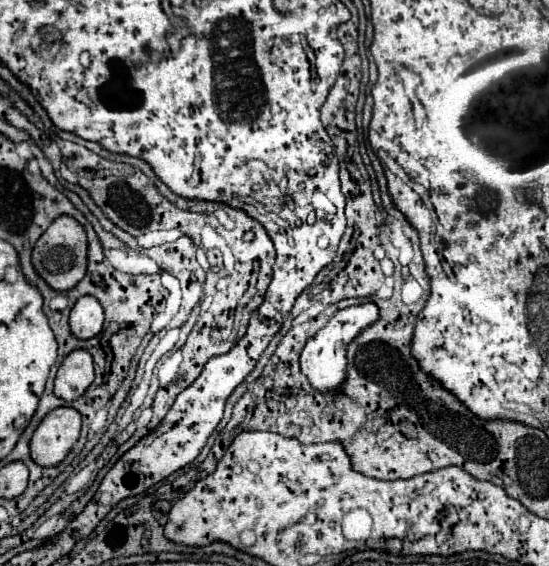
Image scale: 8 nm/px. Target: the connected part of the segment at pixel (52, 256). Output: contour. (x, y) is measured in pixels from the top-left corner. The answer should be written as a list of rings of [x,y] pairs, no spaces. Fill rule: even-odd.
[[[58,216],[34,244],[32,266],[52,290],[66,292],[84,278],[86,262],[88,262],[86,252],[88,252],[88,242],[86,242],[86,232],[82,230],[82,226],[78,226],[78,222],[74,222],[74,218],[70,216]]]

